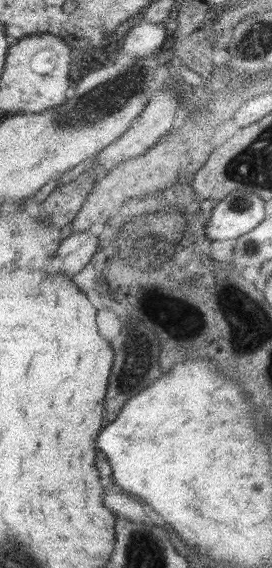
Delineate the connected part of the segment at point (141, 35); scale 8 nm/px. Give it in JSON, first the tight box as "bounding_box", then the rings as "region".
{"bounding_box":[119,20,168,58],"region":[[[144,20],[137,26],[130,28],[122,46],[119,48],[119,56],[129,56],[130,58],[143,58],[148,54],[159,54],[160,46],[164,38],[168,35],[161,23],[148,23]]]}

